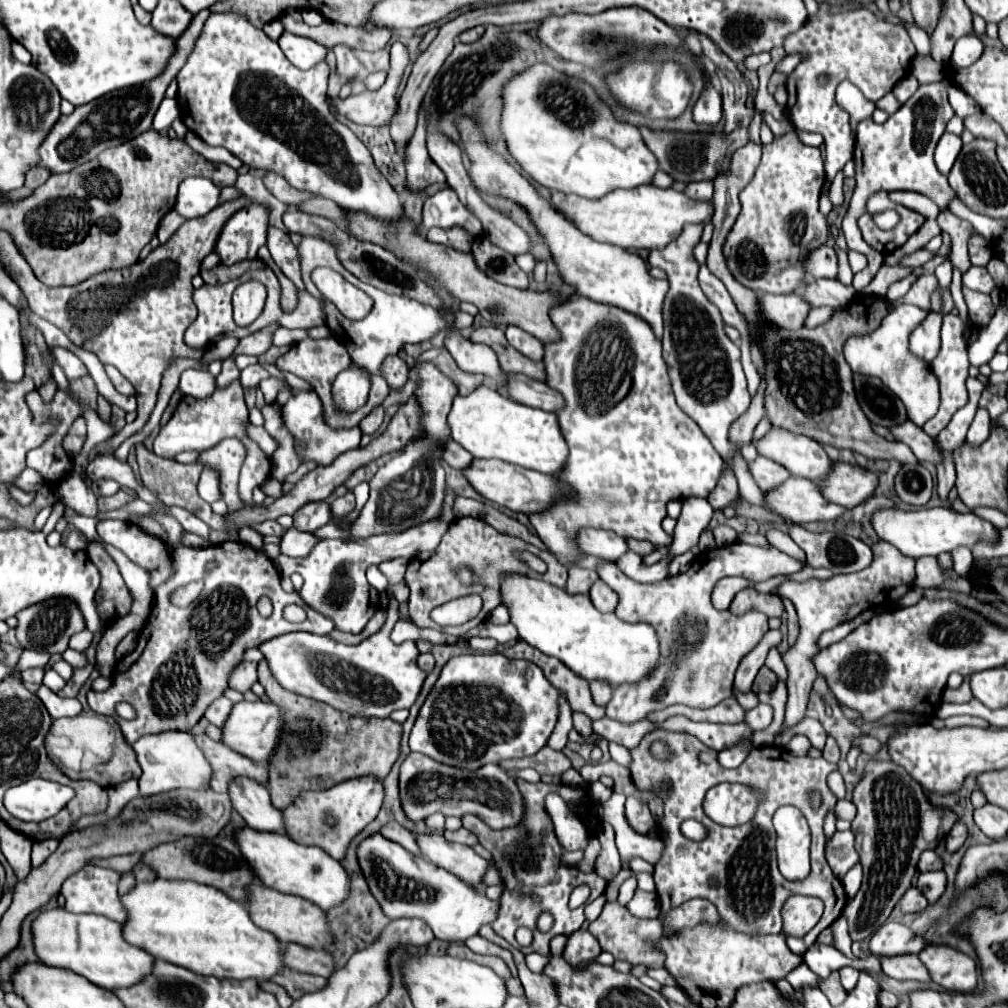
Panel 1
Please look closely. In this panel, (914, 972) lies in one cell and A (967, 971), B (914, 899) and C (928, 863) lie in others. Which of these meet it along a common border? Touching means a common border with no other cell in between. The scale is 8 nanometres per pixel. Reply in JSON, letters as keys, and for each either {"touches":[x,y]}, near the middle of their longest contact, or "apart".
{"A":{"touches":[924,966]},"B":"apart","C":"apart"}

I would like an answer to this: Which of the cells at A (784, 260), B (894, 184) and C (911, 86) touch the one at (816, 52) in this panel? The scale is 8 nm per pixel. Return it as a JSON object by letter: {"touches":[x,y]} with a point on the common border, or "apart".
{"A":{"touches":[824,171]},"B":{"touches":[854,144]},"C":{"touches":[898,81]}}

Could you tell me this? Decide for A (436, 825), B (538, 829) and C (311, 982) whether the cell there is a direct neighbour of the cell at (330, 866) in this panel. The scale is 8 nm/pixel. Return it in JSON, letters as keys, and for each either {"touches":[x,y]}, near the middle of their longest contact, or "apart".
{"A":"apart","B":"apart","C":"apart"}

